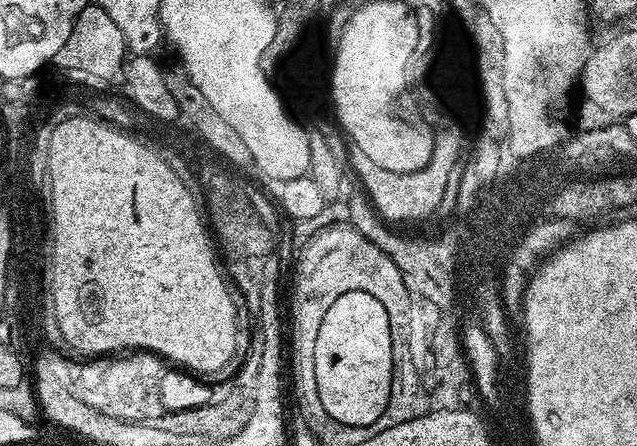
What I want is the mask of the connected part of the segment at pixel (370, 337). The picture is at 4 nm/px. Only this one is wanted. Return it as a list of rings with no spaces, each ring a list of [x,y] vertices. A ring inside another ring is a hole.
[[[350,294],[348,298],[332,306],[332,314],[324,318],[324,330],[320,330],[320,346],[316,346],[314,368],[320,374],[317,384],[320,410],[328,413],[333,423],[341,426],[372,426],[382,416],[390,396],[392,379],[392,345],[390,344],[390,320],[382,304],[372,302],[368,294]]]

